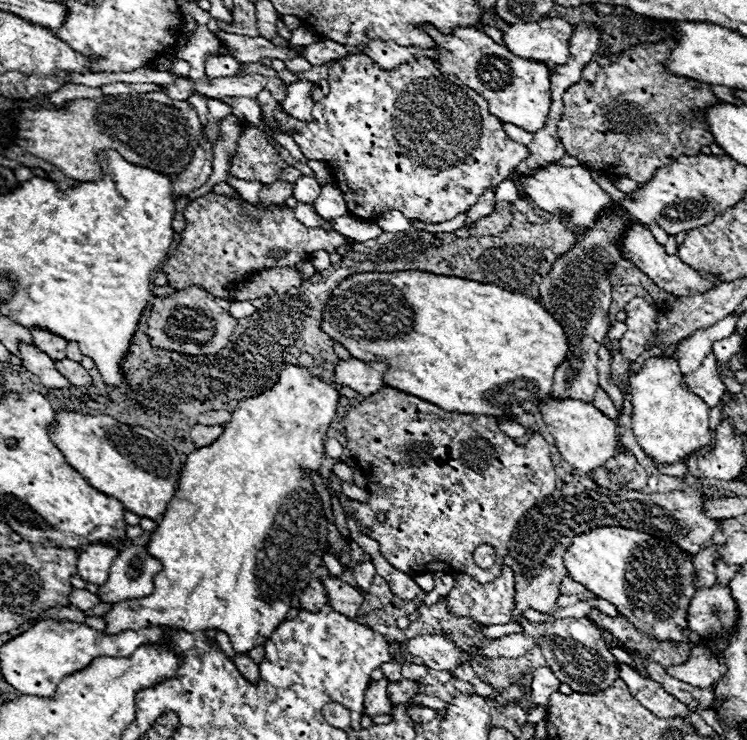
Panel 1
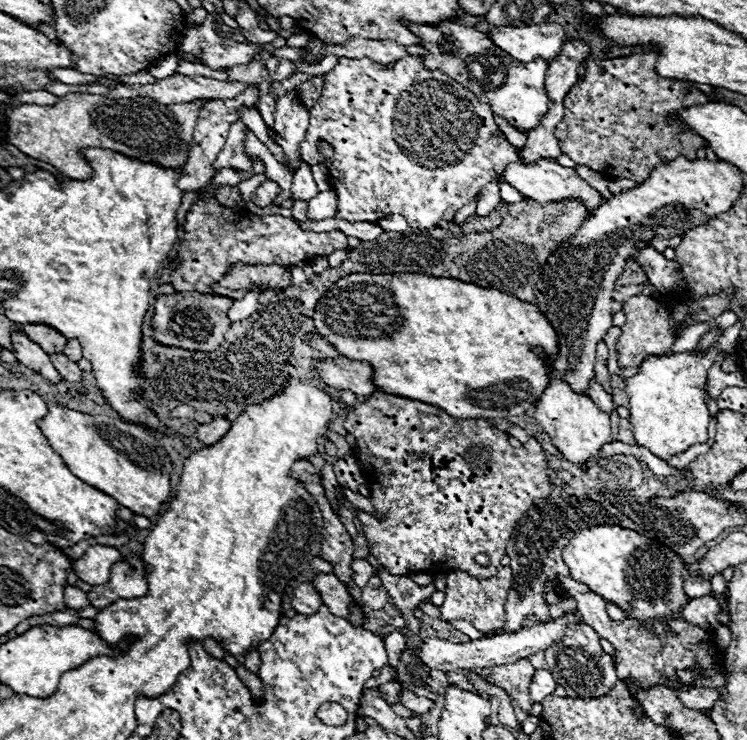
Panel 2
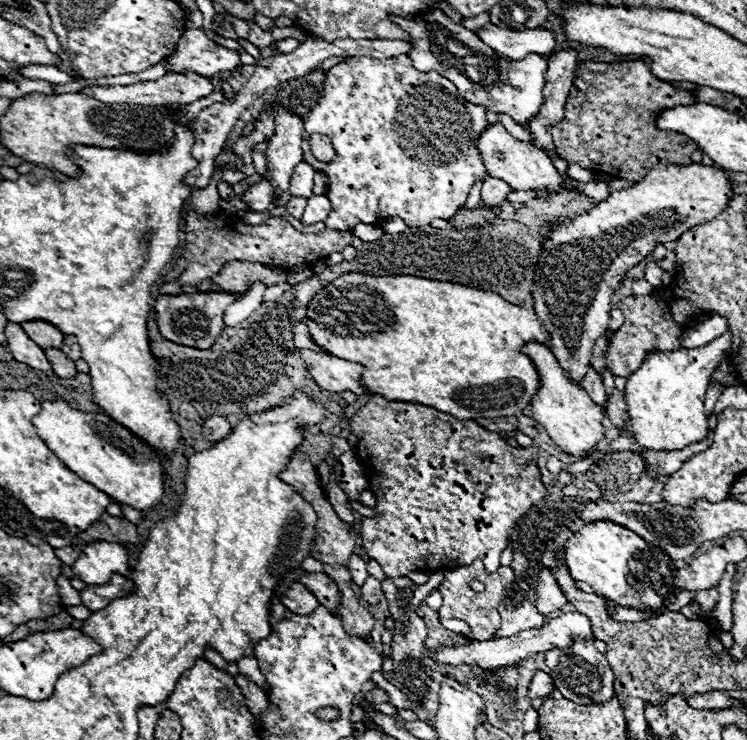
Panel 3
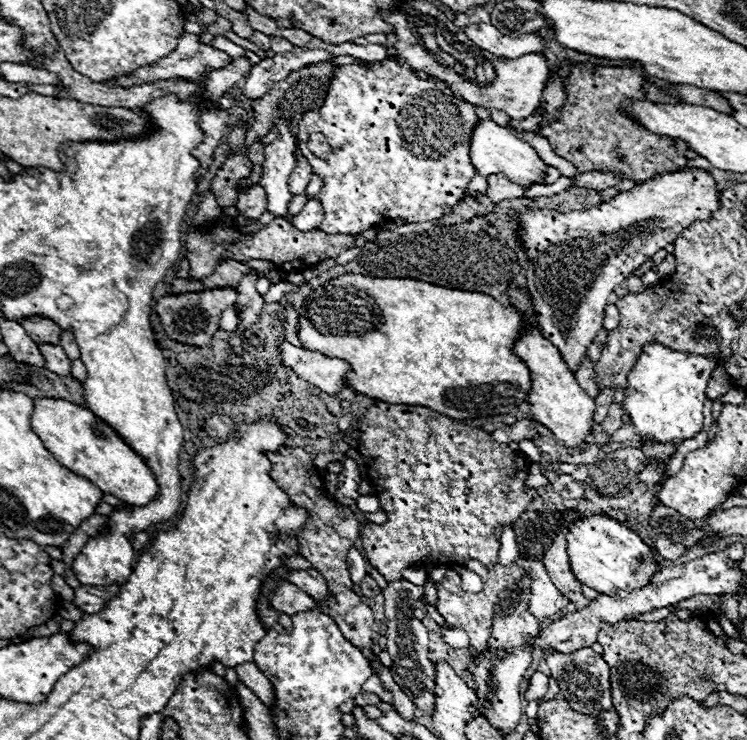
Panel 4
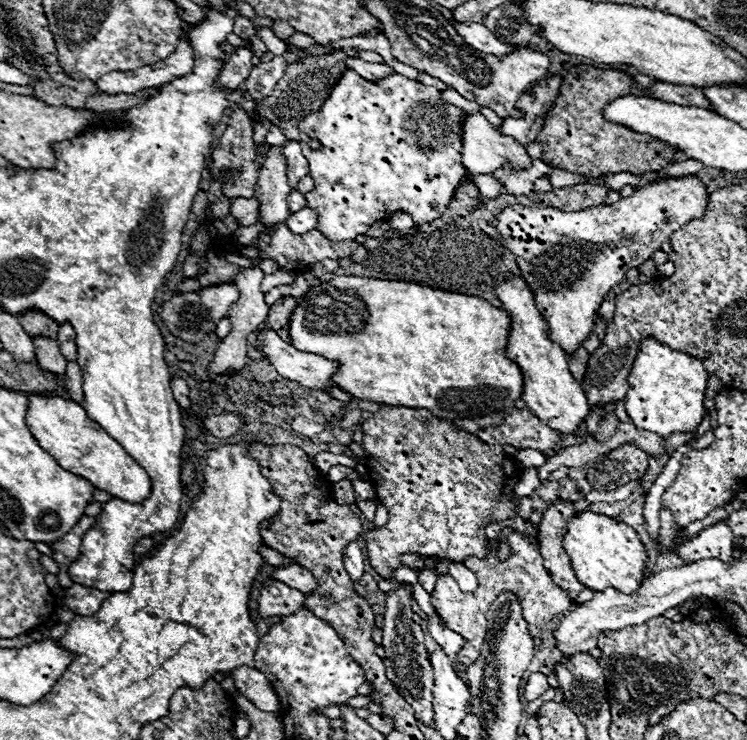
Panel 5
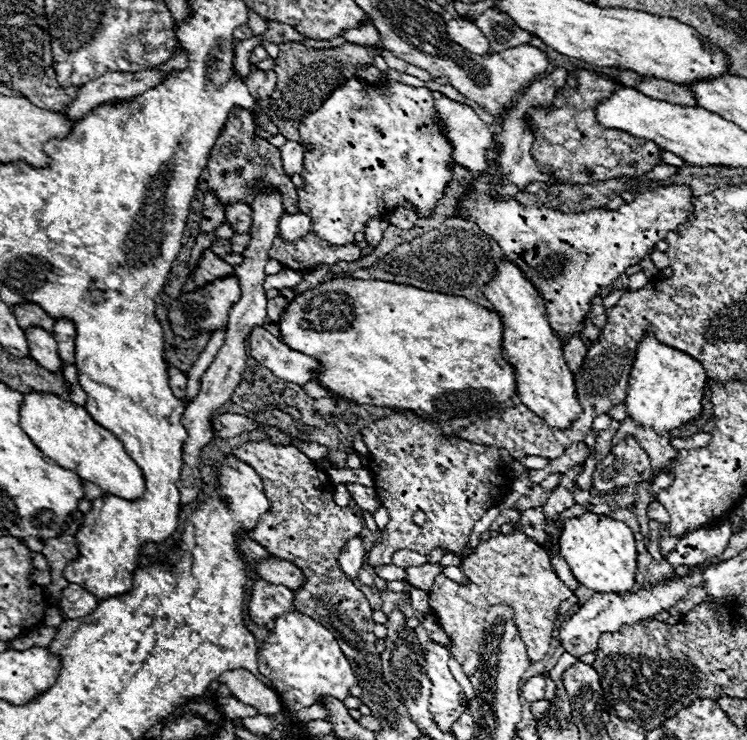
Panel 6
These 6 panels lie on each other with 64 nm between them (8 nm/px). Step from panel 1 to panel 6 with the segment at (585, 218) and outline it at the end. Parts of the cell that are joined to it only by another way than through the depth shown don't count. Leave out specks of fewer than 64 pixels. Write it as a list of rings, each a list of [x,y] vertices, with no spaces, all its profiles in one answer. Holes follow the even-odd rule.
[[[440,96],[440,98],[434,98],[434,104],[436,104],[436,120],[438,124],[442,126],[446,138],[450,140],[452,144],[452,158],[468,168],[472,174],[480,174],[486,170],[486,152],[492,148],[492,146],[498,146],[498,142],[494,140],[494,134],[490,130],[488,124],[484,124],[472,108],[468,106],[462,106],[446,96]]]

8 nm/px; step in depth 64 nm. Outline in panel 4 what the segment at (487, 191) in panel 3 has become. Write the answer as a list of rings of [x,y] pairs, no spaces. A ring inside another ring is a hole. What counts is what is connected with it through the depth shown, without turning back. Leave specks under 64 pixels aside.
[[[492,174],[488,176],[488,192],[486,196],[492,202],[502,202],[508,198],[520,198],[524,196],[524,192],[528,190],[528,186],[520,186],[512,180],[508,180],[504,174]]]

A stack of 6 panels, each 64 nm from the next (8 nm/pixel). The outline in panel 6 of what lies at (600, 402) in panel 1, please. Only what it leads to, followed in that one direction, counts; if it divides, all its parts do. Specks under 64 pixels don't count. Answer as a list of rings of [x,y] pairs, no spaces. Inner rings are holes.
[[[572,336],[568,342],[562,342],[562,350],[564,350],[564,358],[568,358],[568,366],[574,372],[586,354],[586,344],[582,342],[580,336]]]

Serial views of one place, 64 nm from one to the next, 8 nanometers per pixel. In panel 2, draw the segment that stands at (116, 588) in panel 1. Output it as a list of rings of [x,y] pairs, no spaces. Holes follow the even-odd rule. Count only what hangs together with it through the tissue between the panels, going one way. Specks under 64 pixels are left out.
[[[132,554],[132,558],[126,558],[124,562],[118,562],[112,566],[110,580],[104,586],[92,586],[88,592],[90,606],[104,608],[118,598],[136,598],[146,594],[148,584],[144,580],[144,564],[138,554]]]

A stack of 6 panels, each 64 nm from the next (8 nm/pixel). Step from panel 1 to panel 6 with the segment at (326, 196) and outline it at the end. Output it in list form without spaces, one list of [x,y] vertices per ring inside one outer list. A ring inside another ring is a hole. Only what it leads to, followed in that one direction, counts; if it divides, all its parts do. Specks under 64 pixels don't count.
[[[284,214],[278,222],[278,234],[286,242],[294,242],[310,230],[310,218],[304,214]]]

